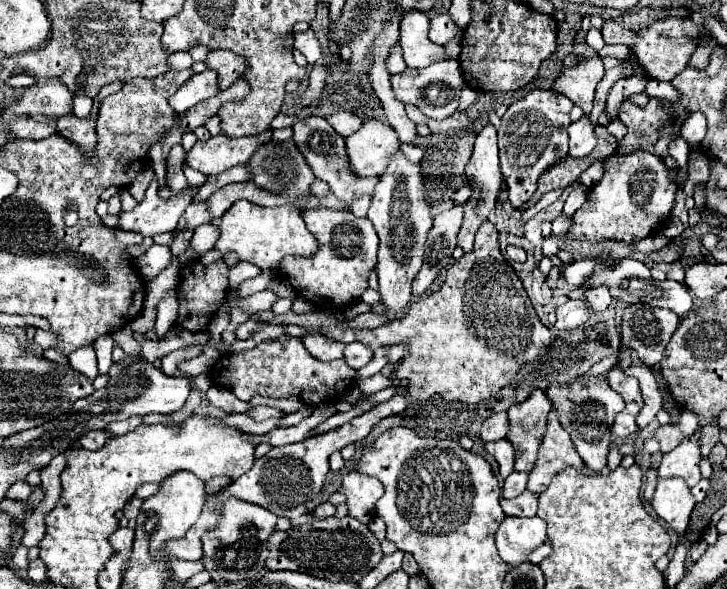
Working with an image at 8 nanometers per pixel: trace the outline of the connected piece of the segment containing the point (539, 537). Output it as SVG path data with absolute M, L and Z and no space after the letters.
M506 516L496 530L496 546L502 560L518 566L528 560L528 554L546 542L546 522L538 516L516 518Z

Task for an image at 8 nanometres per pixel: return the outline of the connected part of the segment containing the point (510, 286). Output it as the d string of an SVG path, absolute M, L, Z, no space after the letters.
M486 220L476 236L474 236L474 250L466 252L458 262L454 262L444 278L444 286L430 294L428 298L418 298L408 306L408 312L392 320L380 328L374 330L346 330L342 328L344 314L334 314L332 310L324 308L318 312L308 312L308 314L292 314L286 312L282 316L270 312L258 312L252 316L252 320L268 320L272 324L298 324L304 328L322 328L326 336L338 340L338 342L362 342L368 346L372 352L380 346L390 346L390 344L404 344L406 354L398 362L396 368L396 378L406 378L408 380L408 396L416 400L426 400L434 394L440 394L448 402L462 402L462 404L478 404L482 400L488 400L490 396L498 394L504 386L508 386L520 368L528 362L534 362L538 354L552 342L552 332L546 328L540 318L534 312L534 306L514 272L510 264L504 262L504 256L500 254L498 248L498 230L490 220Z

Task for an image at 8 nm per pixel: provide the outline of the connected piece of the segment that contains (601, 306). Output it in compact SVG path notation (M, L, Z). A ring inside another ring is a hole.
M596 286L592 290L588 288L586 300L588 300L592 310L606 310L608 304L612 302L612 296L610 296L610 290L606 286Z

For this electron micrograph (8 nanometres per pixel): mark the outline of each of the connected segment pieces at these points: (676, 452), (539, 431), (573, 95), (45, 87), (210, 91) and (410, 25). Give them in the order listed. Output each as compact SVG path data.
M686 438L680 446L676 446L672 452L662 456L662 462L658 466L658 474L662 478L680 476L692 488L702 478L698 462L700 462L700 440Z
M532 390L524 402L508 408L510 430L506 438L516 450L514 470L530 472L530 468L536 466L538 448L546 434L550 408L552 404L546 398L544 390Z
M594 56L584 60L576 68L562 72L552 88L568 96L576 106L584 110L584 114L590 114L594 104L594 92L602 76L604 76L604 64L598 56Z
M60 78L36 80L30 88L26 88L24 96L14 102L8 110L2 112L4 118L14 120L18 116L32 116L36 120L42 118L60 118L72 112L72 92Z
M204 70L202 74L194 74L186 80L186 84L182 84L172 96L170 96L170 108L176 114L186 112L188 108L192 108L194 104L198 104L200 100L206 100L210 96L214 96L218 92L216 88L216 76L210 70Z
M408 12L400 22L400 44L404 52L404 62L410 68L424 68L432 62L450 60L446 48L430 42L428 30L430 20L422 12Z

